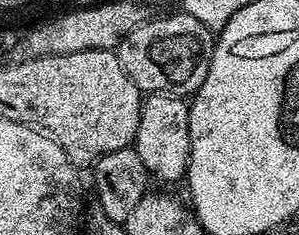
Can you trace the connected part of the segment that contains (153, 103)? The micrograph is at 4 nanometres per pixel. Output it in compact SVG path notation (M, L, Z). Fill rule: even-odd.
M154 92L143 97L138 118L134 147L149 177L160 180L183 181L188 175L190 162L189 101L182 96Z

